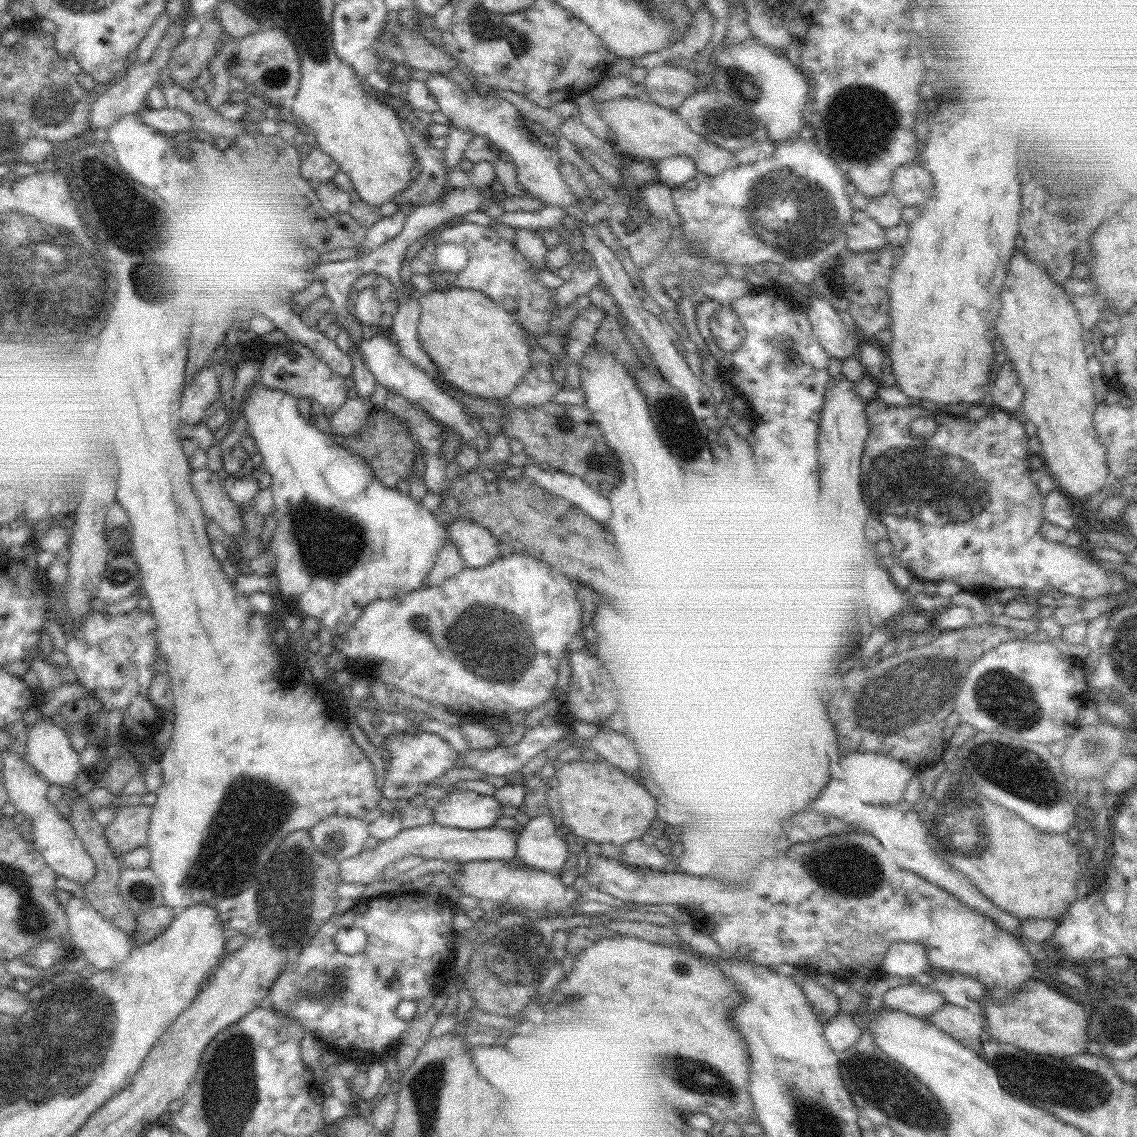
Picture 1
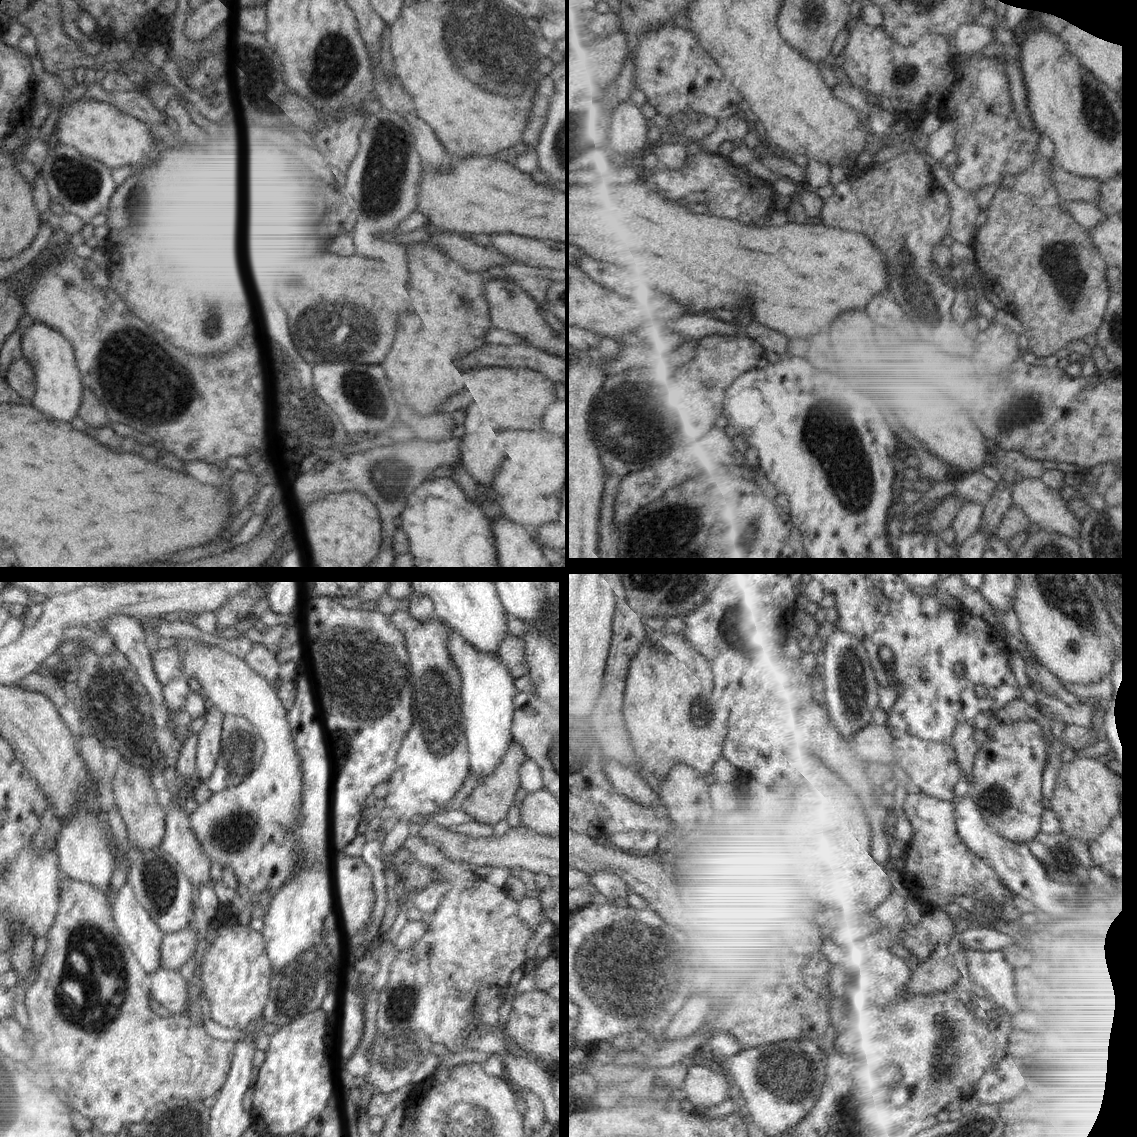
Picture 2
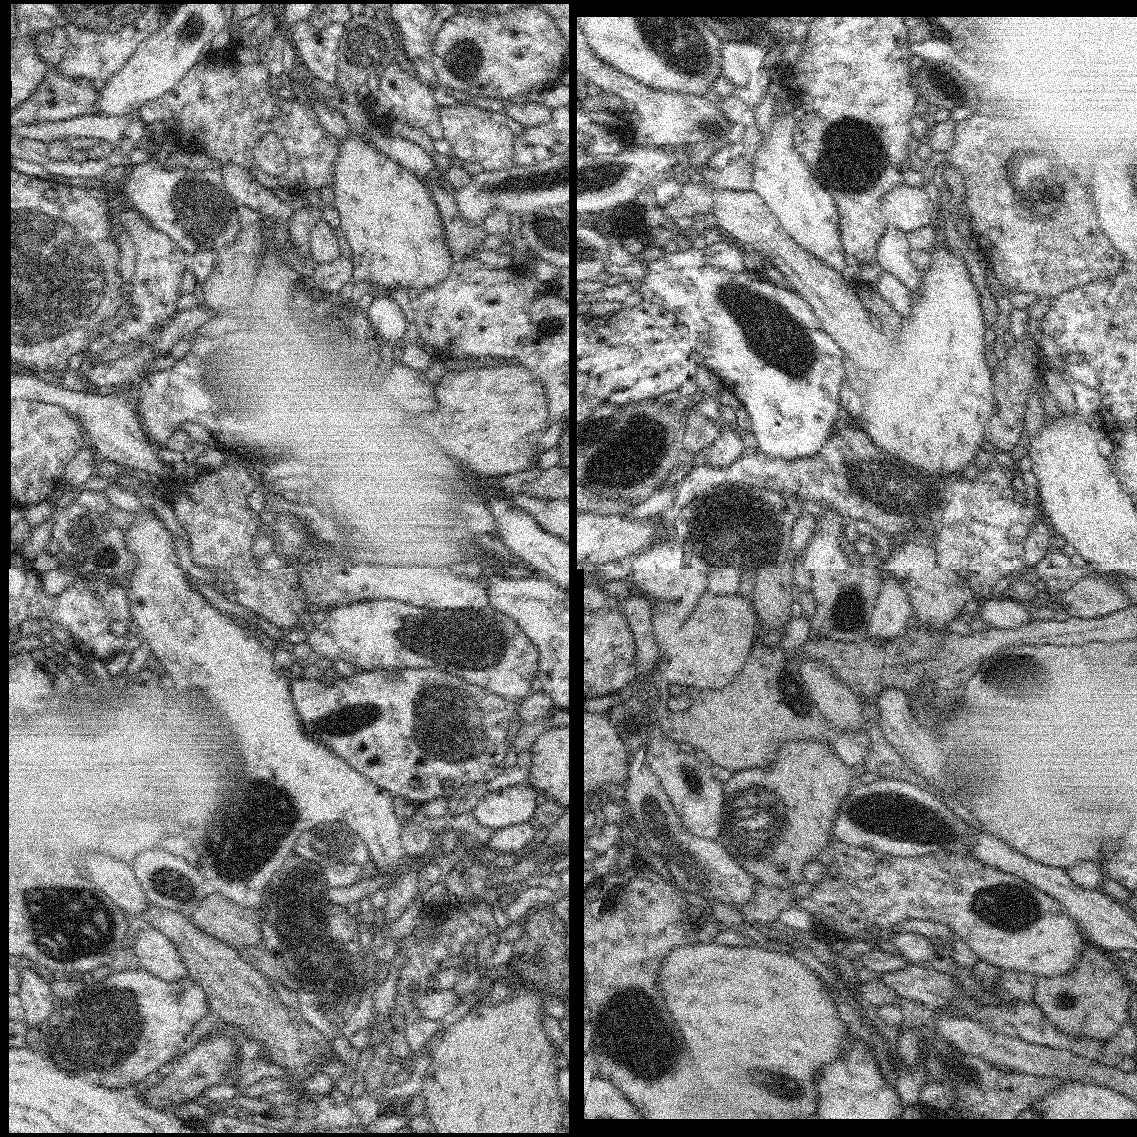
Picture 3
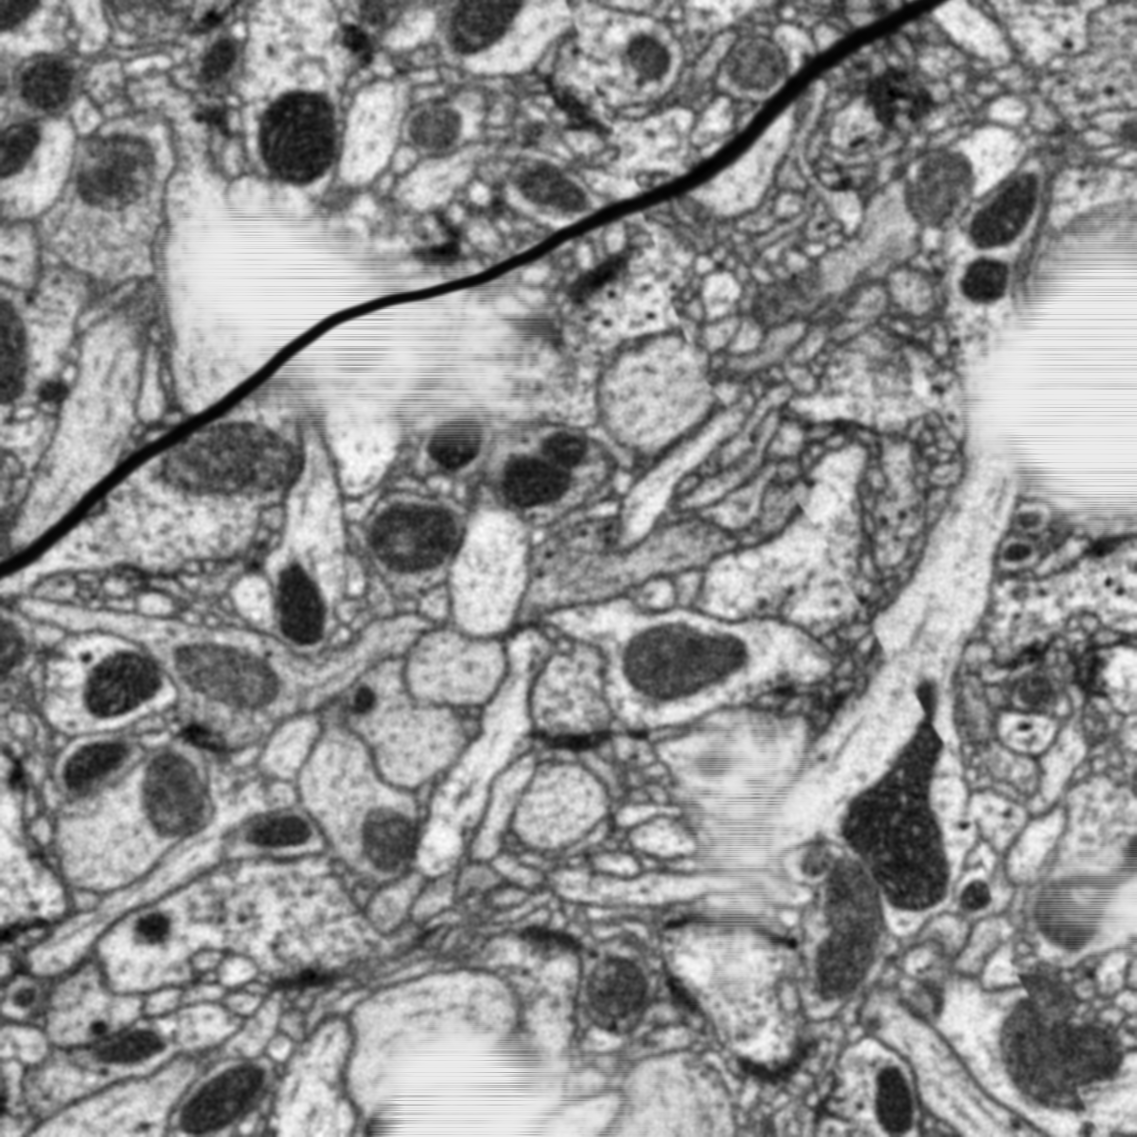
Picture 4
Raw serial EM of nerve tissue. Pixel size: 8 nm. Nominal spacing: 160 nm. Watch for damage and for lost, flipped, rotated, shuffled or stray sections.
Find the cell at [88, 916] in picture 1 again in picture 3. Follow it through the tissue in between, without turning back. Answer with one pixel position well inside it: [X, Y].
[156, 954]

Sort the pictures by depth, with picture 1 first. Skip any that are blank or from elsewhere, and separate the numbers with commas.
1, 4, 3, 2

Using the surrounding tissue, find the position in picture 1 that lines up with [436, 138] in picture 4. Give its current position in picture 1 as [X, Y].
[716, 129]

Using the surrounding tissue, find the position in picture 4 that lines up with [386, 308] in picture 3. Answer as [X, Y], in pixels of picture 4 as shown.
[726, 267]

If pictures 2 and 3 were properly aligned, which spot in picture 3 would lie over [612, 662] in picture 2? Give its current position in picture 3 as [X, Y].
[533, 489]

